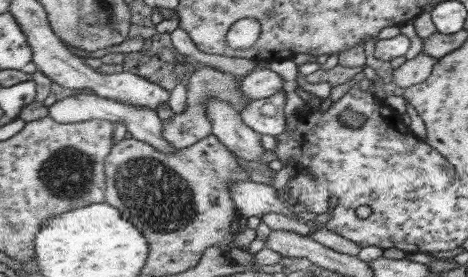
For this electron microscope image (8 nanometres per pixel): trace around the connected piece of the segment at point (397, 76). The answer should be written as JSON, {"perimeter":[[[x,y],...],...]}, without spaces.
{"perimeter":[[[419,53],[414,58],[406,60],[397,68],[392,70],[391,80],[394,85],[402,89],[407,89],[409,86],[420,84],[425,80],[437,59]]]}

